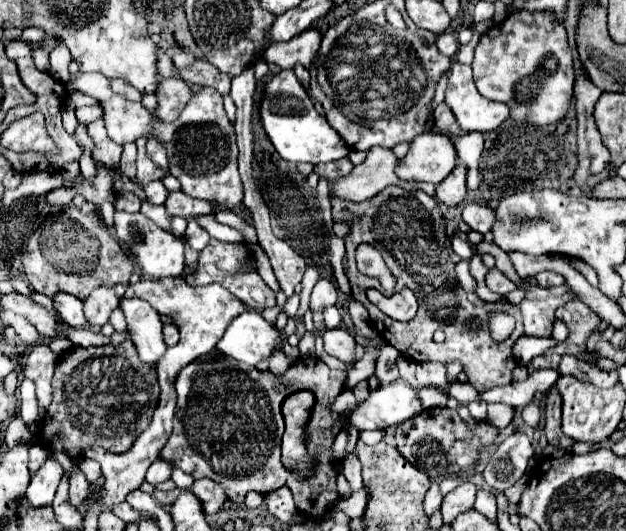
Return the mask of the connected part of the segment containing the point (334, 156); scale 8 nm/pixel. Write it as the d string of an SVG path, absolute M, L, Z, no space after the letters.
M280 70L270 80L270 84L266 84L262 106L260 106L260 118L276 152L288 162L320 164L320 162L332 162L344 158L350 152L350 148L338 136L338 132L334 132L328 120L320 116L320 112L314 108L304 86L294 76L294 70Z

